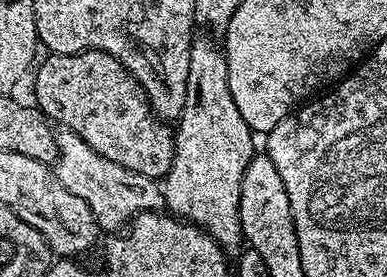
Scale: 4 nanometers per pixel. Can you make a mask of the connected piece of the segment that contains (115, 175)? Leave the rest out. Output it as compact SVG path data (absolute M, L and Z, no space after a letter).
M61 130L56 133L59 155L55 165L57 181L71 194L83 198L91 206L91 214L98 229L121 230L138 212L157 210L163 204L163 188L154 177L135 174L115 162L100 156L95 149L88 148L84 140L73 132Z

